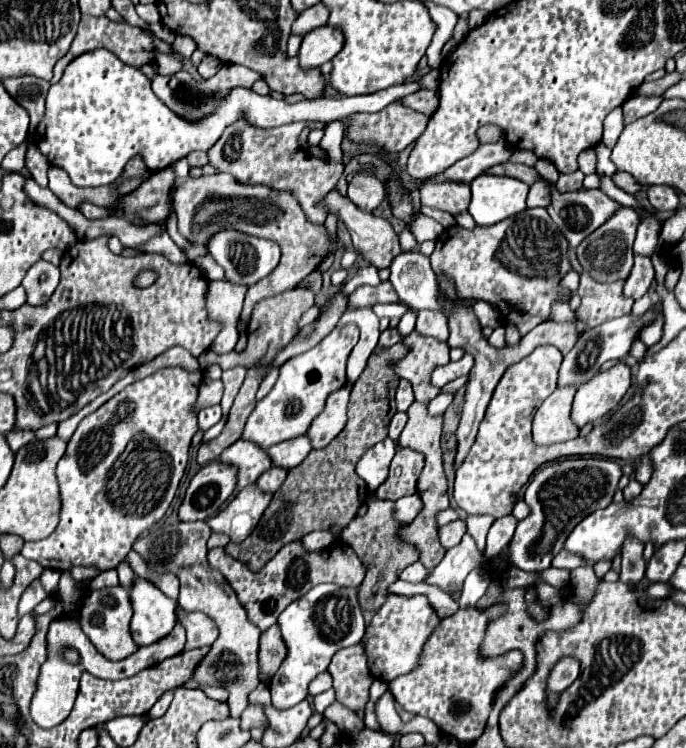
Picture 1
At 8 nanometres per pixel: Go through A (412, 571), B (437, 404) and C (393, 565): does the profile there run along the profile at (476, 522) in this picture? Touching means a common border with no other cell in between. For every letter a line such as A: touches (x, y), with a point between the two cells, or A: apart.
A: apart
B: apart
C: apart

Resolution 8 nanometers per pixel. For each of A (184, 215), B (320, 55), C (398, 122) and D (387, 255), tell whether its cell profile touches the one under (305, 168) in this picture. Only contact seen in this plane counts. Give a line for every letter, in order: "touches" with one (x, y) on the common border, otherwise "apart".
A: touches (275, 188)
B: apart
C: apart
D: touches (324, 201)

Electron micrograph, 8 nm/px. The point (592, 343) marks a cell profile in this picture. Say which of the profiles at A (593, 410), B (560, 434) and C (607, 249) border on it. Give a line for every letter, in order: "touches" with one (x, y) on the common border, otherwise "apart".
A: touches (587, 380)
B: touches (567, 385)
C: apart

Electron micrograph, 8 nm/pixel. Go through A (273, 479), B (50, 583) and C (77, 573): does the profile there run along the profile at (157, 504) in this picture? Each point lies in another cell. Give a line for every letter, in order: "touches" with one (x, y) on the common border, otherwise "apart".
A: apart
B: touches (53, 569)
C: touches (86, 565)

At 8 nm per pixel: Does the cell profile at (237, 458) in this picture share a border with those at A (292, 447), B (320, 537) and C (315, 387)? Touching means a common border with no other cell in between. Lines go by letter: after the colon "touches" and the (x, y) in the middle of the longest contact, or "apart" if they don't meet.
A: touches (269, 456)
B: apart
C: touches (254, 443)

